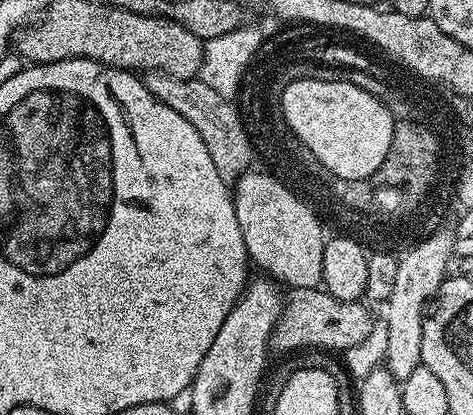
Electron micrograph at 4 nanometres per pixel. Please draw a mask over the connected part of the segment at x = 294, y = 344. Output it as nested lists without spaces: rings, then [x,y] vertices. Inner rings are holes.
[[[294,287],[284,296],[281,315],[273,327],[272,350],[300,352],[302,349],[320,349],[343,353],[351,349],[351,345],[359,345],[359,341],[363,341],[363,337],[371,333],[375,316],[368,309],[370,310],[361,301],[356,303],[339,301],[321,287]]]

